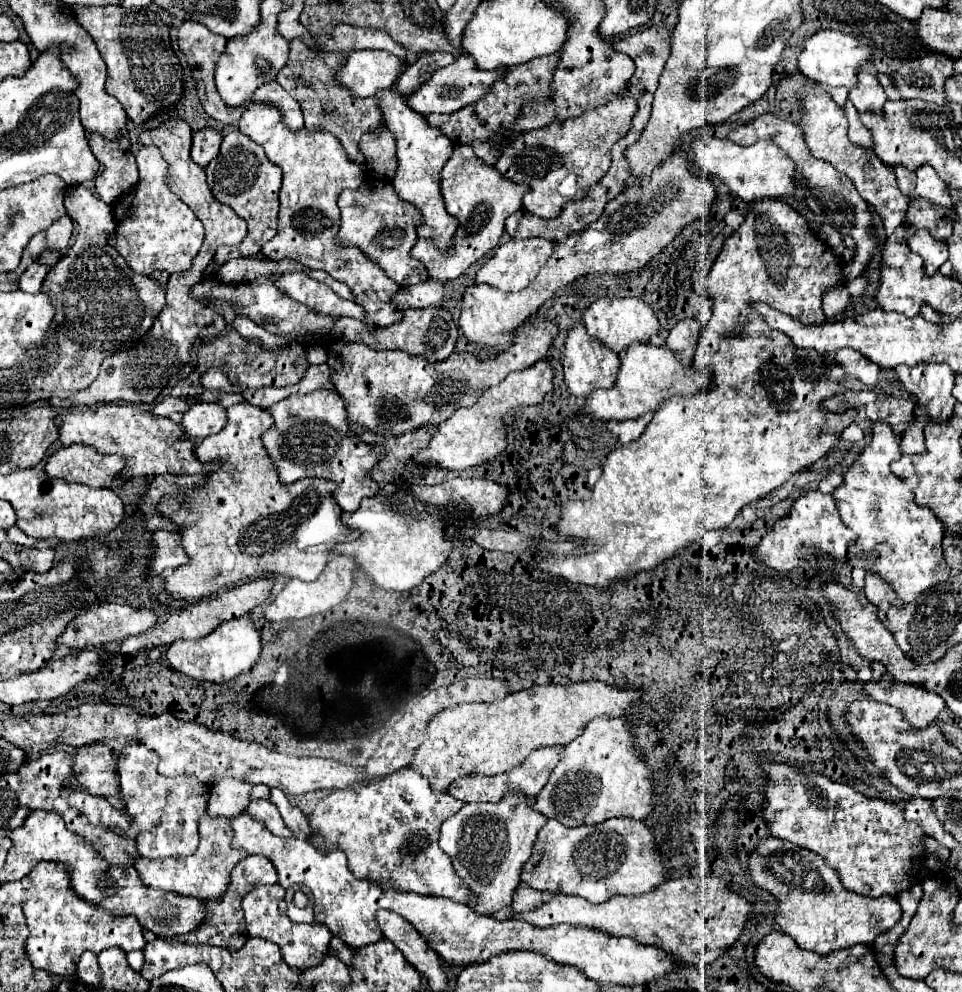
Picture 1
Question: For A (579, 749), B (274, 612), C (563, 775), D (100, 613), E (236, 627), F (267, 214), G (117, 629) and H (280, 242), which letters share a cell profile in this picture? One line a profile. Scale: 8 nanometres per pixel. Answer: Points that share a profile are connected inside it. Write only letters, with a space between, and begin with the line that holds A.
A C
B
D G
E
F
H

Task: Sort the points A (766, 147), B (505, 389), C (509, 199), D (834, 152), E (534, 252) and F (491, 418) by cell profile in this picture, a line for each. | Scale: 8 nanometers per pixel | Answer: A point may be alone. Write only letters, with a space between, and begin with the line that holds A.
A
B F
C
D
E

